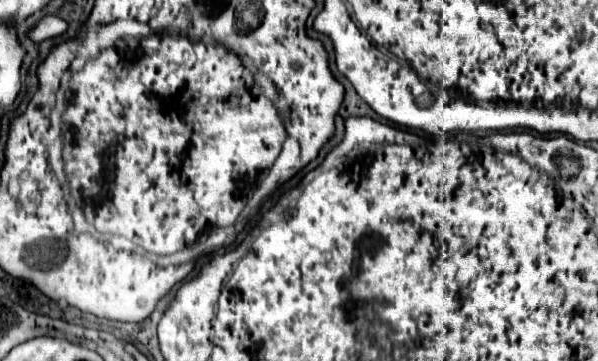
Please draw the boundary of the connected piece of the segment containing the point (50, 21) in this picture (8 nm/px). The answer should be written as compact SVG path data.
M43 16L37 24L35 24L35 28L31 28L29 32L27 32L27 36L33 40L33 42L41 42L41 40L45 40L45 38L55 38L55 36L59 36L59 34L63 34L67 30L67 24L61 20L61 18L57 18L57 16Z

